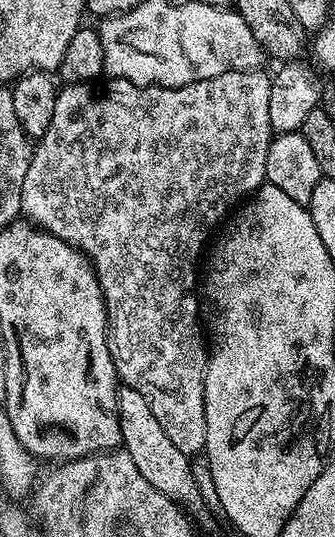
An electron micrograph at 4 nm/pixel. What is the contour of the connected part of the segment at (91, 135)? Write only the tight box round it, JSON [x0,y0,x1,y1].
[20,69,274,457]

